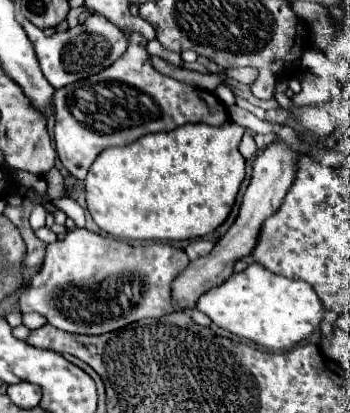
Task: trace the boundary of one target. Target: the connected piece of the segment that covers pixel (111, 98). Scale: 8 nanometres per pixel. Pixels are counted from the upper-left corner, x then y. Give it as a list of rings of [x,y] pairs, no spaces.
[[[130,34],[130,40],[128,50],[120,60],[116,60],[116,64],[78,80],[76,84],[68,84],[54,94],[56,152],[66,170],[78,180],[86,178],[92,162],[104,148],[128,146],[144,134],[170,132],[188,122],[204,122],[210,126],[228,122],[228,110],[218,98],[210,94],[208,108],[198,88],[164,76],[152,68],[148,60],[150,54],[140,42],[144,40],[140,34]]]

